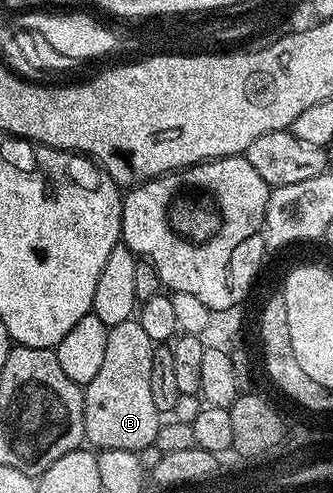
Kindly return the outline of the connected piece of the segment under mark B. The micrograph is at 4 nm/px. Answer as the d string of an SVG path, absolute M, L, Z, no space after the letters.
M137 320L109 327L100 372L85 383L82 395L85 441L91 447L98 450L140 451L154 445L160 425L160 415L152 400L152 356L155 345Z

